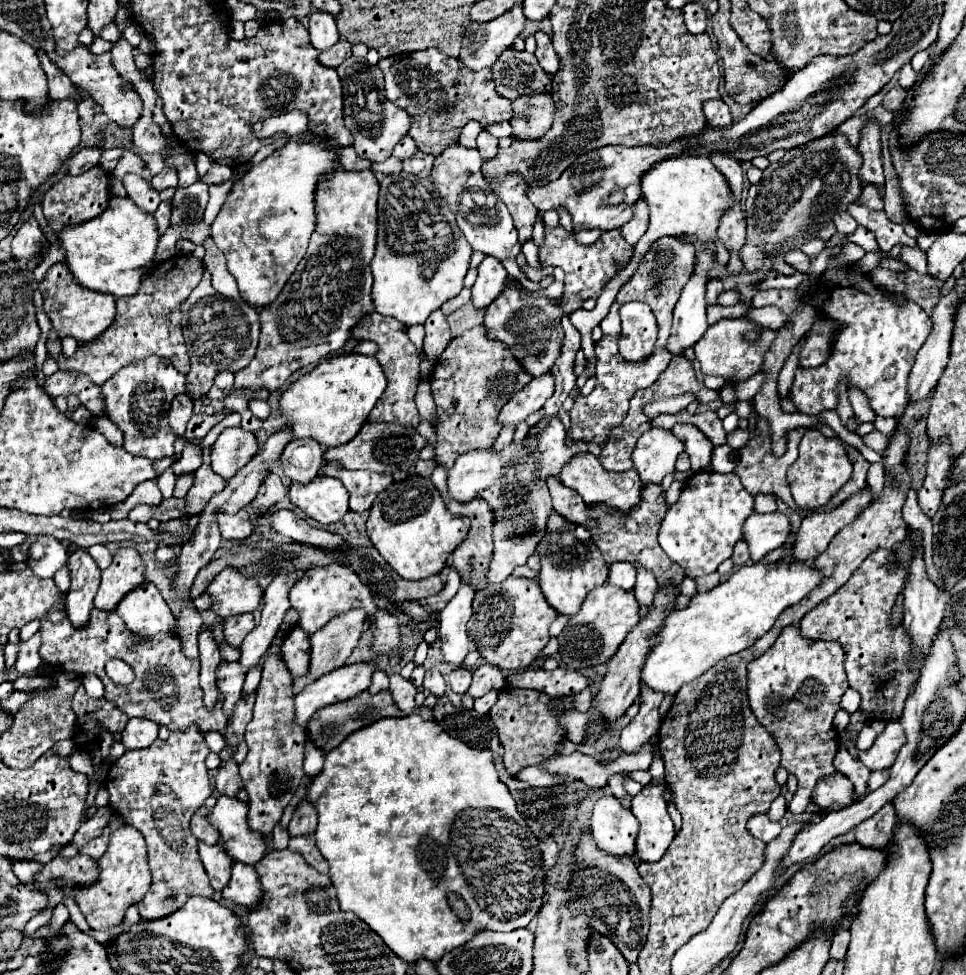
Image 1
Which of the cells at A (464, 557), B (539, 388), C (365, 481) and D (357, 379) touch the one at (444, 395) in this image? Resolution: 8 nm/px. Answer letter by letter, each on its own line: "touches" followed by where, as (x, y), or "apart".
A: touches (441, 463)
B: touches (507, 401)
C: apart
D: apart

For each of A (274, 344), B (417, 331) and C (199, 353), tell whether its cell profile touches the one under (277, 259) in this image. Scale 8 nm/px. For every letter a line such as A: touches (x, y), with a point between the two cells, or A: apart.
A: touches (308, 240)
B: apart
C: touches (251, 305)

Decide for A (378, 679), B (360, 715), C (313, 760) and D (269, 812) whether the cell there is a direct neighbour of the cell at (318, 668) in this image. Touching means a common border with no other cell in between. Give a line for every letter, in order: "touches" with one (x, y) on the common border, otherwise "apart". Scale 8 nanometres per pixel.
A: apart
B: apart
C: apart
D: touches (291, 685)

